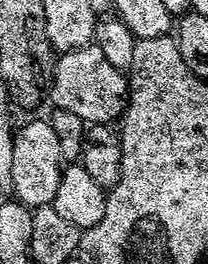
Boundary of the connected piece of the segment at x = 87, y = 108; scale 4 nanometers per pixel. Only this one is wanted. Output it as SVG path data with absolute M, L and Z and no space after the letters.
M93 44L88 46L81 46L80 48L76 48L75 50L65 51L65 53L63 53L61 57L59 57L57 61L55 61L52 81L48 87L48 98L49 101L52 100L55 102L53 105L57 107L57 109L63 110L64 112L73 112L74 115L80 116L80 120L84 123L93 124L95 122L105 122L107 124L110 124L115 120L121 119L126 109L126 103L128 101L128 78L127 75L116 66L116 64L112 64L112 62L108 60L108 56L104 56L104 52L100 47Z

